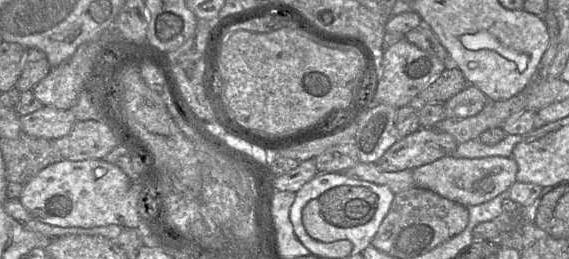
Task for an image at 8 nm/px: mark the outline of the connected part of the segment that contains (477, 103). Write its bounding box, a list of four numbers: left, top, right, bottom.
[444,84,488,119]

